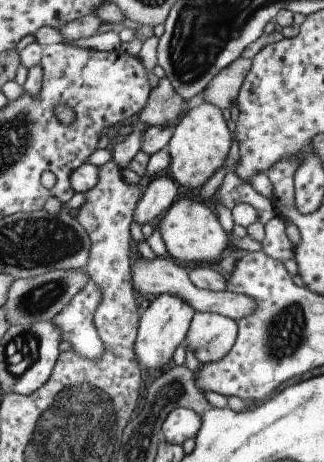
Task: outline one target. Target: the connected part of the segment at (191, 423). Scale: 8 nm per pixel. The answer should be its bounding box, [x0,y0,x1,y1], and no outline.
[162,407,202,445]

